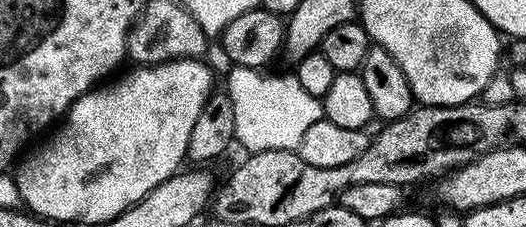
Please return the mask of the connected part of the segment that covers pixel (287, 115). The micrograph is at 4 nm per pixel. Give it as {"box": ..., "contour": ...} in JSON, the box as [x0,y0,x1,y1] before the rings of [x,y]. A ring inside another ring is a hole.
{"box":[226,66,322,152],"contour":[[[232,66],[227,79],[226,92],[232,101],[235,114],[236,142],[247,147],[248,152],[259,150],[296,150],[308,127],[322,118],[322,102],[305,91],[294,74],[267,75],[265,71],[245,66]]]}

